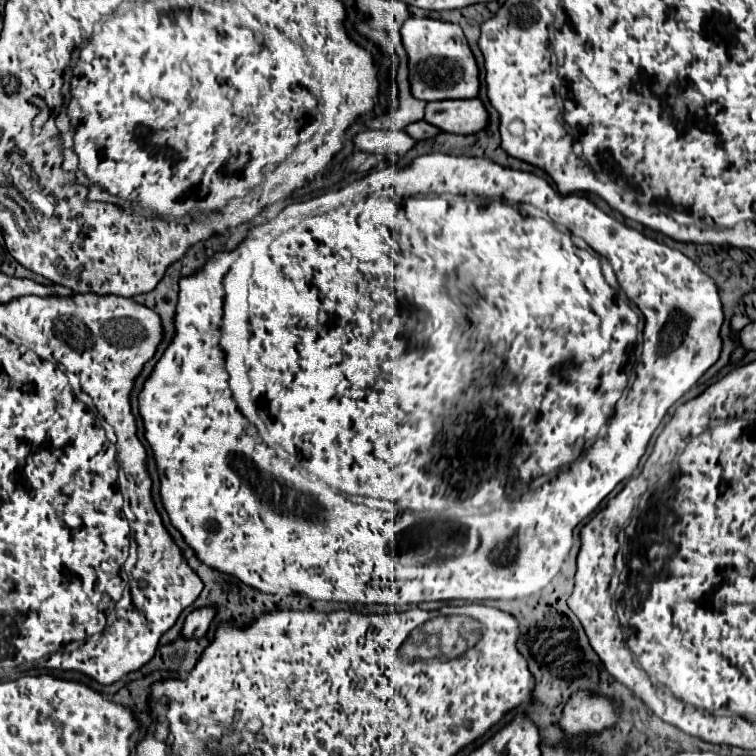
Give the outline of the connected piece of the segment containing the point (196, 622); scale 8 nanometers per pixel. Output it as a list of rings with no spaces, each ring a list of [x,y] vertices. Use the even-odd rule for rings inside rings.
[[[198,608],[198,610],[190,612],[184,620],[182,638],[186,638],[186,640],[202,638],[208,632],[212,618],[214,618],[214,608]]]

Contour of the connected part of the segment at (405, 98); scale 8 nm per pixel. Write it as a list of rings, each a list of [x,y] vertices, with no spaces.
[[[406,58],[402,60],[400,68],[398,68],[398,88],[400,88],[400,108],[398,112],[390,112],[394,128],[404,128],[412,122],[422,120],[424,116],[424,106],[426,102],[420,102],[416,98],[412,98],[410,90],[408,90],[408,70],[406,70]]]

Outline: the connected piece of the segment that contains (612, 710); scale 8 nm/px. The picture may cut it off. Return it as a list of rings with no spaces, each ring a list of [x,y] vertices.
[[[576,694],[564,708],[560,726],[566,734],[600,732],[604,726],[616,724],[616,706],[608,698],[592,698],[592,694]]]

